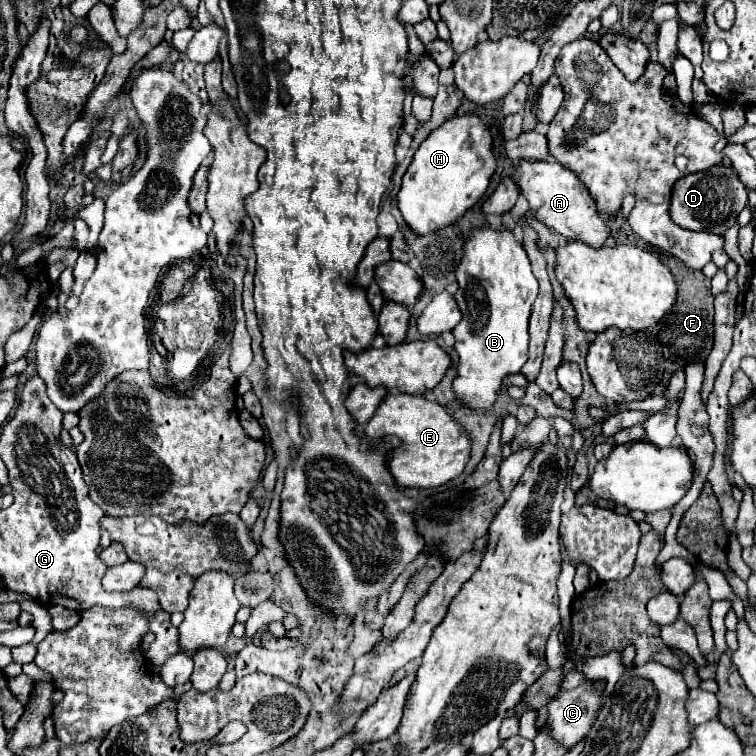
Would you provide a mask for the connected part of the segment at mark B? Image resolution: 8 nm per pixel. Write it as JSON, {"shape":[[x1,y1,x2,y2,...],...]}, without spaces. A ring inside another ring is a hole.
{"shape":[[491,227,471,231,471,237,463,247,463,261,459,263,455,275,459,283,459,291,455,295,457,303,447,291,433,297,417,319,417,331,421,335,441,335,445,331,453,331,453,349,459,355,453,393,457,401,469,409,491,409,503,387,503,379,521,373,521,367,527,361,527,329,531,307,539,291,537,279,531,273,525,249,517,243,513,233,505,229,493,231]]}

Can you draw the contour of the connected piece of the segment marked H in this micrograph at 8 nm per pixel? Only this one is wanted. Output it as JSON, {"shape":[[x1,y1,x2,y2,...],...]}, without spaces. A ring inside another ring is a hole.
{"shape":[[455,115,439,125,417,149,397,193,399,211,409,229,419,237,445,229,457,223,483,197,493,173,495,157,489,129,475,115]]}

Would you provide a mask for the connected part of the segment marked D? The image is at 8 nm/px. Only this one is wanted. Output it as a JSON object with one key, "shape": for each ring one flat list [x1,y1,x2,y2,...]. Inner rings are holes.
{"shape":[[713,167,713,171,699,171,681,177,671,191,671,207,669,215,671,219,683,227,683,229,693,229,693,231,709,231,709,233,719,233,723,235,729,227,737,223,737,215,743,211,747,205,747,189,739,181,739,177,725,167],[711,211,713,211,713,221,711,221]]}

